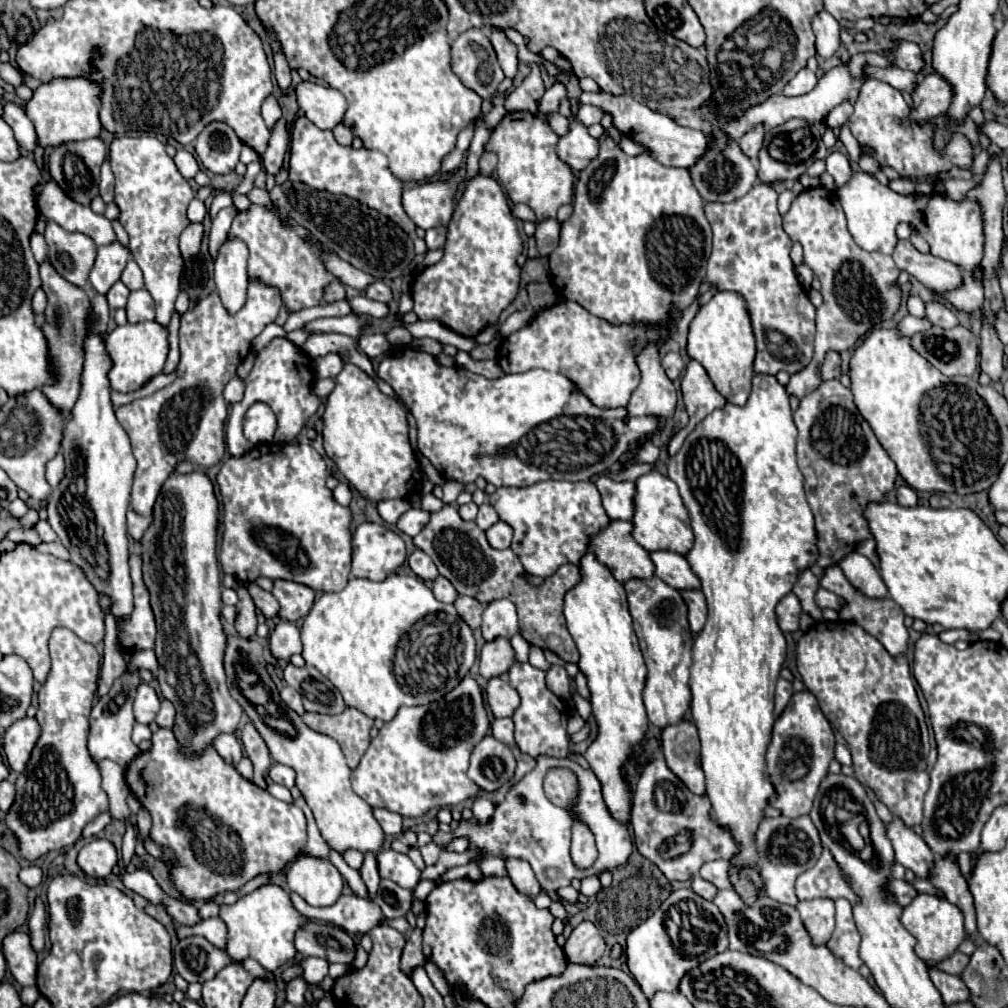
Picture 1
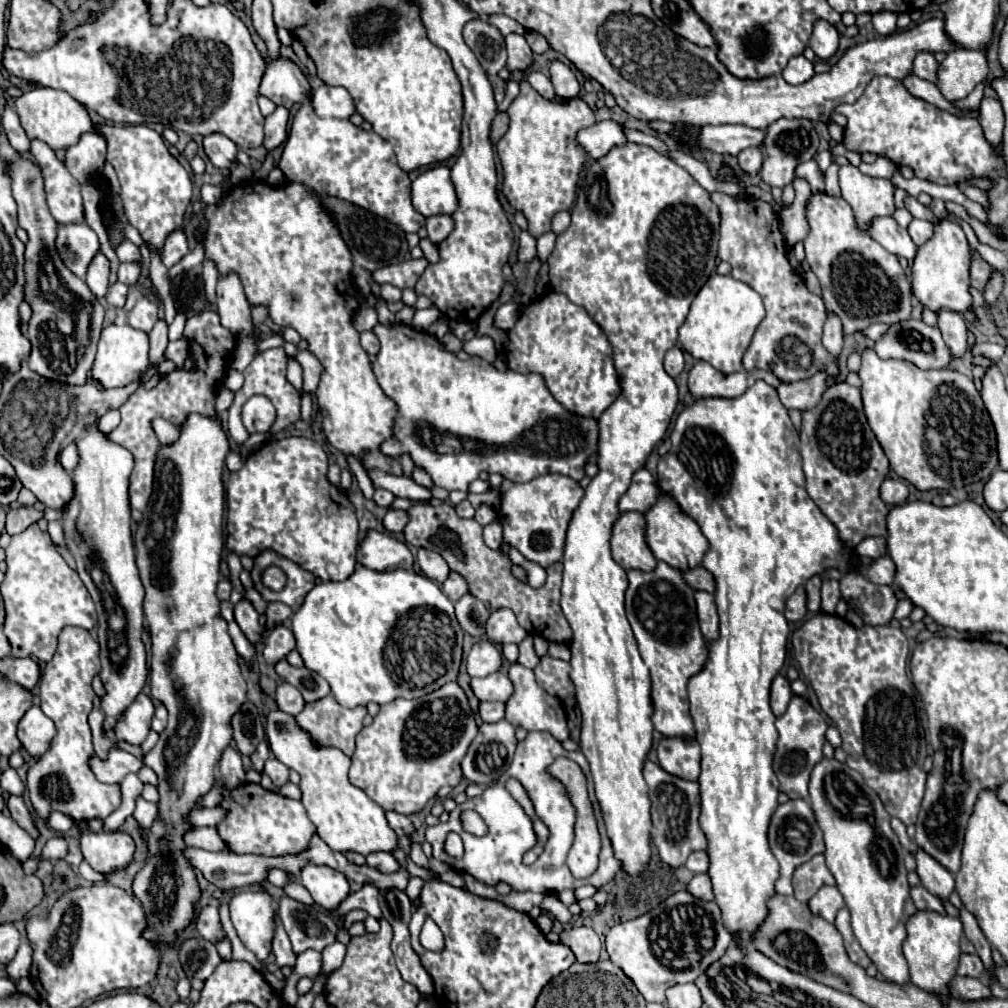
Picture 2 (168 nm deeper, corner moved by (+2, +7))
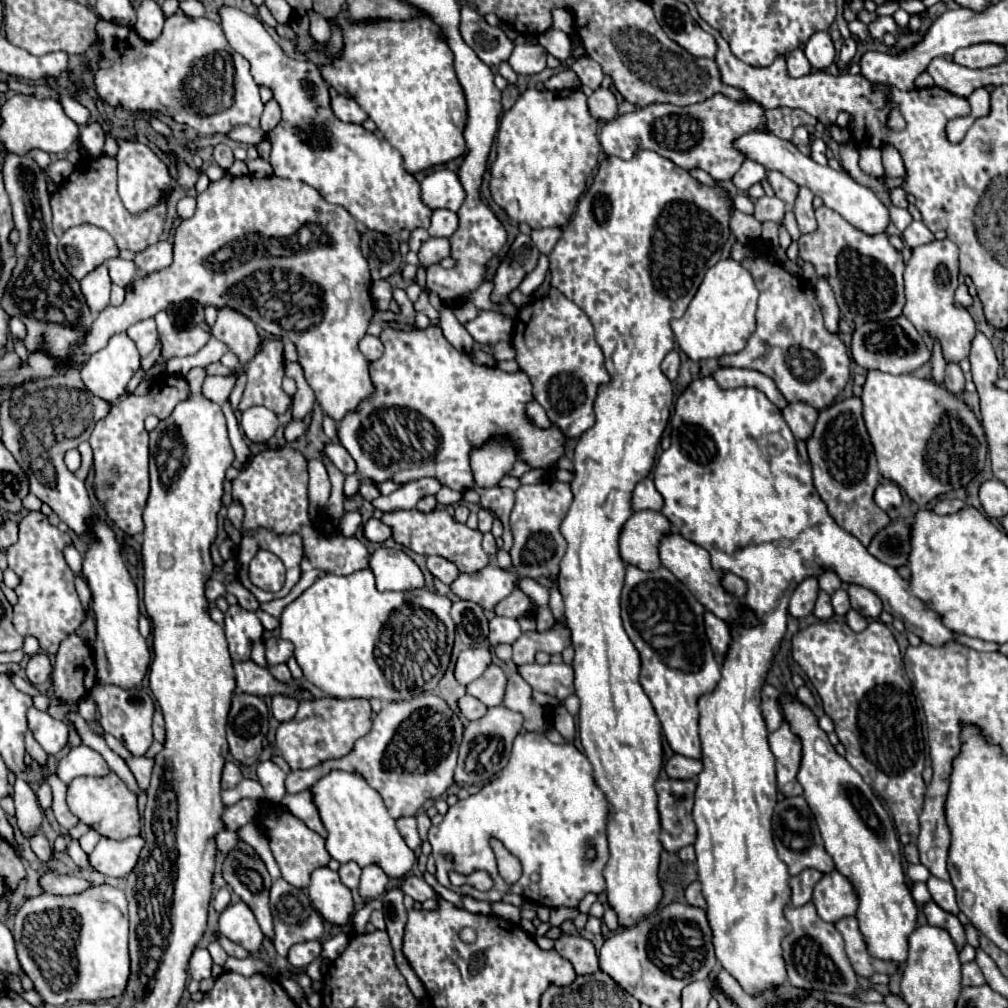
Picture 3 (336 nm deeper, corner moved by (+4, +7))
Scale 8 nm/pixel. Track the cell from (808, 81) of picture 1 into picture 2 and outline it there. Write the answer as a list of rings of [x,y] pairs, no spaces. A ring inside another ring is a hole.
[[[795,56],[795,58],[791,58],[791,62],[789,62],[787,68],[783,70],[783,78],[785,78],[789,84],[793,84],[793,86],[811,80],[813,74],[815,74],[815,72],[813,72],[813,62],[809,62],[805,56]]]

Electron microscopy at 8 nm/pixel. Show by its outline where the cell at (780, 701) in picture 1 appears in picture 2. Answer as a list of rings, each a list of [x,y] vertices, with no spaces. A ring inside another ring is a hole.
[[[777,674],[771,684],[771,710],[775,716],[779,716],[779,714],[783,714],[783,710],[787,710],[791,696],[793,696],[793,692],[791,692],[789,680],[785,676]]]

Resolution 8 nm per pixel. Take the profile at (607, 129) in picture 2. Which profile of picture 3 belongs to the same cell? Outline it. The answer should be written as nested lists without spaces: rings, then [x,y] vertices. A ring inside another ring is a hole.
[[[713,94],[705,102],[675,106],[675,104],[649,104],[637,108],[635,112],[617,116],[607,122],[599,134],[599,142],[605,154],[631,160],[639,150],[657,152],[663,158],[669,158],[673,164],[693,170],[705,170],[715,182],[725,182],[735,176],[735,172],[745,162],[745,154],[739,152],[733,144],[747,132],[769,132],[765,120],[765,108],[755,100],[733,100],[723,94]]]

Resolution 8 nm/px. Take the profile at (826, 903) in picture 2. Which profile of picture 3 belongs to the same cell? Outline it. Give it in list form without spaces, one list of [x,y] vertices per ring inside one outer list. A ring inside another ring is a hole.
[[[837,870],[823,874],[813,888],[813,904],[825,922],[837,922],[845,916],[853,916],[859,906],[853,884]]]

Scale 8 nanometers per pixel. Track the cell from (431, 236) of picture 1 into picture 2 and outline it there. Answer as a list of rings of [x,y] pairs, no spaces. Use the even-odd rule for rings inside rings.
[[[443,214],[441,216],[431,216],[431,218],[427,218],[425,228],[429,232],[429,240],[433,244],[439,244],[453,230],[453,220],[451,220],[451,216],[443,216]]]

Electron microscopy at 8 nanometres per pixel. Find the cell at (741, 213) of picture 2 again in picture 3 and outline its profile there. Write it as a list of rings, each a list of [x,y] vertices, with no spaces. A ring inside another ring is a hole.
[[[763,252],[747,256],[741,264],[753,274],[759,290],[757,328],[749,336],[747,346],[737,354],[721,356],[717,360],[719,366],[763,372],[777,382],[787,402],[805,402],[819,412],[825,410],[849,382],[849,356],[845,344],[825,328],[813,286],[799,282]]]

